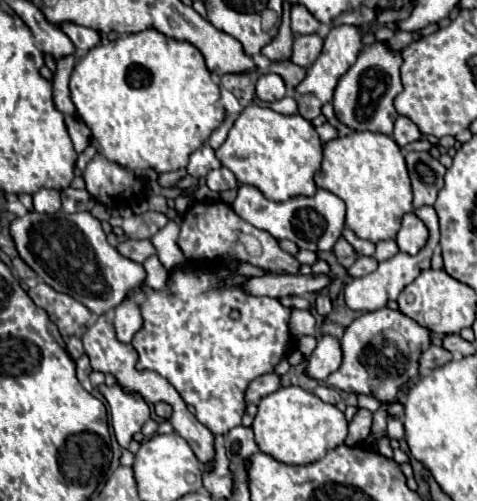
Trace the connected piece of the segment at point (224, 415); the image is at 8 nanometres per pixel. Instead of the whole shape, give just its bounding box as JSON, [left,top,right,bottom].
[132,261,296,435]

